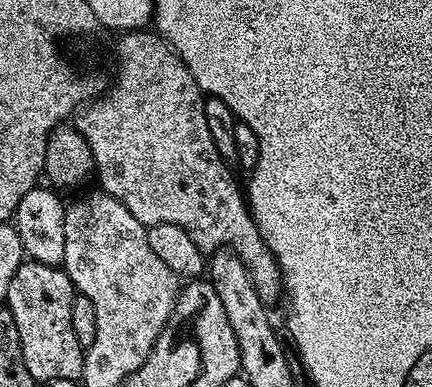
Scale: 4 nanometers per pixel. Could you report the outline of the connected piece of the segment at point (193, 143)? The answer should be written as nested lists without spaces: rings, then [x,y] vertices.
[[[125,31],[118,37],[121,38],[117,41],[117,77],[115,73],[111,84],[106,88],[104,94],[88,102],[75,117],[75,128],[82,134],[90,147],[91,155],[93,156],[95,177],[101,180],[100,188],[108,193],[110,197],[114,197],[119,203],[123,203],[123,207],[127,207],[127,211],[131,211],[131,215],[135,215],[135,219],[139,219],[142,223],[170,221],[172,225],[183,227],[183,231],[187,231],[187,235],[189,235],[203,251],[231,247],[233,252],[239,255],[239,259],[249,272],[251,283],[255,287],[255,291],[258,295],[261,296],[261,300],[269,303],[272,302],[272,297],[278,296],[280,298],[283,293],[281,268],[277,266],[277,260],[271,255],[267,243],[259,235],[257,222],[254,221],[253,214],[249,211],[246,198],[243,196],[242,188],[240,191],[237,187],[237,183],[233,179],[232,173],[229,171],[230,166],[222,160],[219,151],[215,147],[215,139],[211,139],[211,131],[207,131],[207,119],[203,115],[203,107],[205,106],[203,94],[201,88],[195,83],[193,76],[189,74],[188,67],[186,67],[180,57],[173,52],[172,48],[170,48],[156,32]]]

